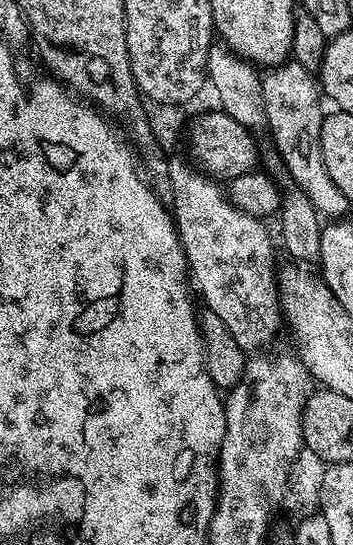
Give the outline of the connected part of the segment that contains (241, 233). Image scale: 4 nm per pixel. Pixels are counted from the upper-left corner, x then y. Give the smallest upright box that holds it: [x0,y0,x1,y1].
[169,157,283,352]

